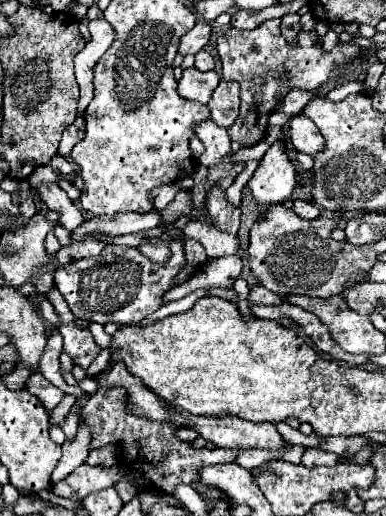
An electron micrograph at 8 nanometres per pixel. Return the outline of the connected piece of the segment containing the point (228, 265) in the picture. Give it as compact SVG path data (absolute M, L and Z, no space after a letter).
M222 256L222 258L214 258L208 260L194 276L192 280L188 280L186 284L178 286L172 294L168 294L168 302L170 300L180 300L186 294L190 294L192 290L198 288L210 288L210 286L224 286L224 288L232 288L234 282L238 280L242 272L242 258L240 256Z

